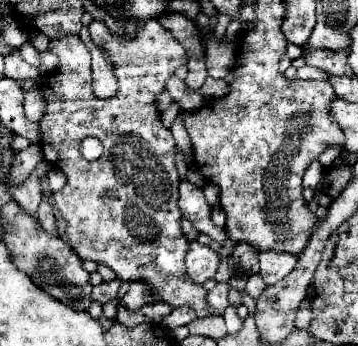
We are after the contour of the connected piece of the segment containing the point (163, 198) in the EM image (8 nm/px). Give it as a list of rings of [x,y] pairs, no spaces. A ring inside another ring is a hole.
[[[149,19],[147,23],[137,21],[137,37],[131,39],[131,41],[123,41],[123,39],[111,35],[109,29],[105,27],[105,23],[101,23],[101,21],[93,21],[93,23],[91,23],[89,35],[91,35],[93,43],[99,45],[101,51],[105,51],[107,55],[113,55],[113,57],[115,57],[115,64],[117,64],[117,67],[113,67],[113,71],[115,71],[115,75],[117,75],[117,79],[119,79],[119,91],[117,91],[115,97],[111,97],[111,99],[97,99],[97,97],[93,95],[93,91],[91,91],[91,55],[89,55],[85,43],[79,39],[79,35],[67,35],[67,37],[63,37],[63,39],[51,41],[49,51],[53,51],[53,53],[61,59],[61,63],[59,63],[59,67],[57,67],[55,73],[45,75],[43,81],[41,81],[41,89],[43,89],[43,95],[45,95],[45,99],[47,99],[47,113],[45,113],[43,119],[39,121],[41,149],[43,149],[45,159],[51,161],[55,167],[59,167],[59,169],[65,173],[65,177],[67,177],[65,187],[63,187],[61,191],[53,193],[53,201],[55,201],[55,207],[57,207],[59,215],[61,215],[61,217],[65,219],[65,223],[67,223],[65,235],[67,235],[67,239],[69,239],[69,245],[77,251],[77,255],[79,255],[81,259],[89,259],[89,261],[95,261],[95,263],[103,263],[103,265],[107,265],[109,269],[113,269],[113,271],[117,273],[117,279],[119,279],[119,281],[143,281],[143,283],[149,287],[149,291],[155,293],[155,295],[159,297],[157,301],[165,301],[165,303],[169,303],[171,307],[183,307],[183,305],[187,305],[187,307],[191,307],[191,309],[197,313],[197,317],[211,317],[211,315],[213,315],[213,309],[209,309],[209,305],[207,305],[207,301],[205,301],[207,291],[203,289],[203,285],[195,283],[195,281],[187,275],[187,271],[185,271],[185,253],[187,253],[187,245],[189,245],[189,243],[187,243],[185,233],[183,233],[183,229],[181,229],[181,219],[183,219],[183,215],[181,215],[181,209],[179,209],[179,205],[177,205],[177,197],[179,197],[179,189],[177,189],[177,187],[179,187],[179,173],[177,173],[177,167],[175,167],[175,139],[173,139],[171,131],[163,127],[161,115],[159,115],[157,105],[155,105],[155,97],[165,89],[165,81],[175,73],[177,67],[181,67],[181,65],[187,63],[187,51],[183,49],[183,45],[181,45],[179,41],[173,39],[173,35],[171,35],[157,19]],[[89,135],[91,135],[91,137],[97,137],[97,139],[103,143],[103,147],[105,147],[103,155],[101,155],[97,161],[87,161],[87,159],[83,159],[81,153],[79,153],[79,145],[81,145],[83,137],[89,137]]]

